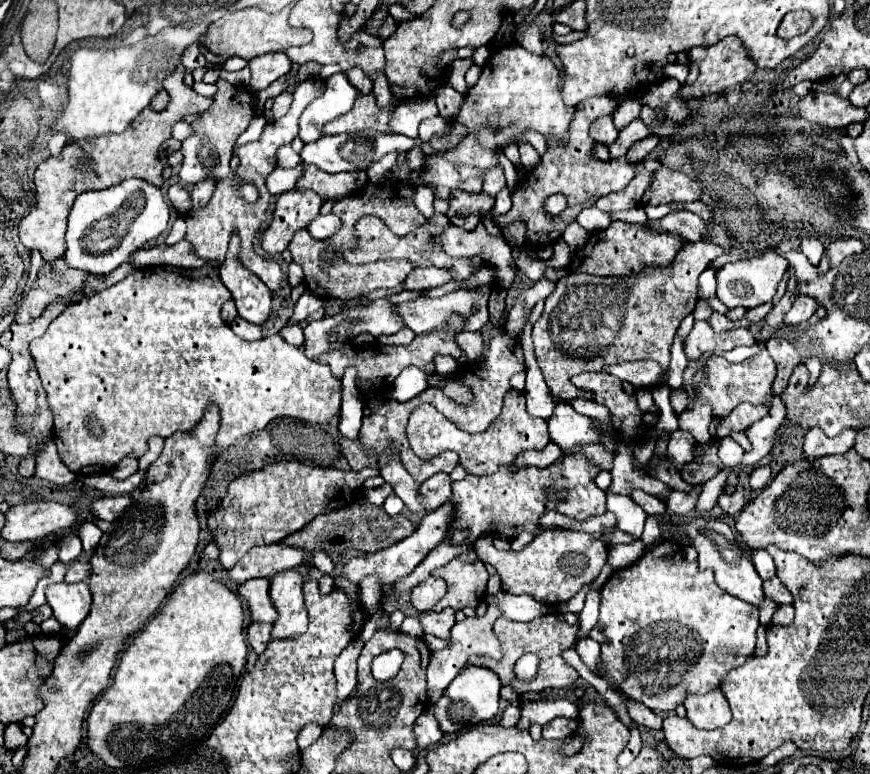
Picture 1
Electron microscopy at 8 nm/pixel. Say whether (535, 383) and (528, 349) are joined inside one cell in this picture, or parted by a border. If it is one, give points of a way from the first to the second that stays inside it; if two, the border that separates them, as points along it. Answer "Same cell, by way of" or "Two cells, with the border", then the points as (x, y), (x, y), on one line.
Same cell, by way of (534, 366)

